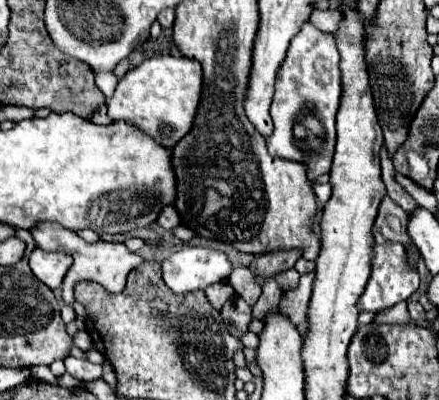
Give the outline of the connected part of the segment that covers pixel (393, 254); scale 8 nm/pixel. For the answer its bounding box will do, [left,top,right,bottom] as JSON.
[358,241,420,313]

